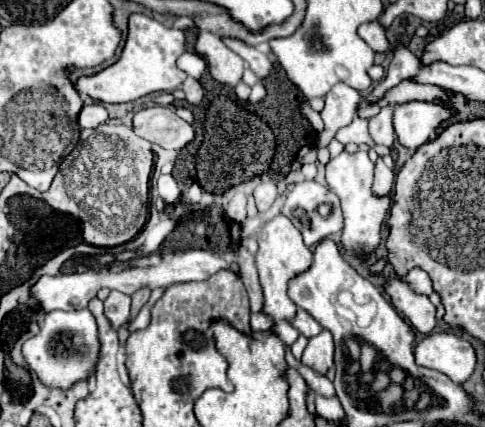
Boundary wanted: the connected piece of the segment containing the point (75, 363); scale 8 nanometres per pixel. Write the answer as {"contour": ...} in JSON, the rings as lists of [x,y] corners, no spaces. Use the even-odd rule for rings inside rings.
{"contour":[[[54,310],[54,312],[48,312],[40,324],[40,332],[32,340],[24,342],[22,352],[24,352],[24,358],[28,362],[28,368],[34,370],[46,386],[70,388],[74,382],[90,376],[90,364],[96,362],[98,348],[100,348],[96,332],[98,332],[98,324],[96,324],[90,310],[74,310],[74,312]],[[56,336],[66,336],[70,340],[70,348],[58,350],[58,346],[52,346],[52,340],[56,340]]]}

